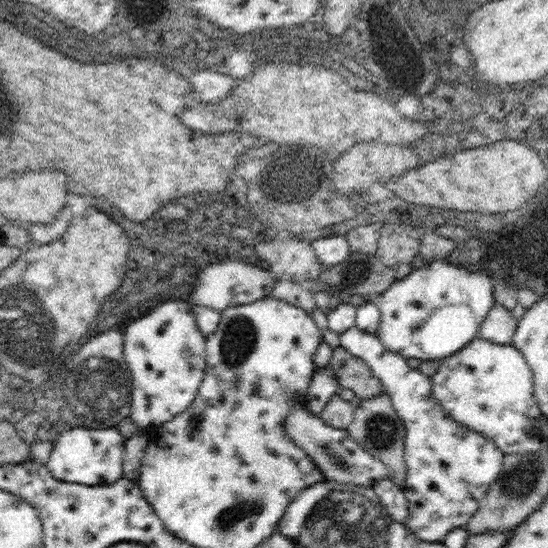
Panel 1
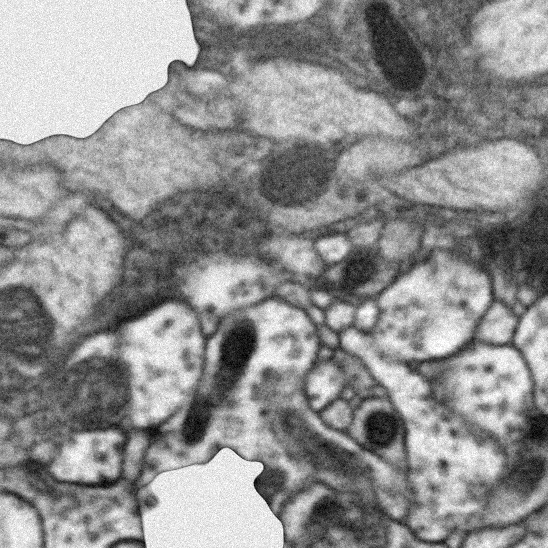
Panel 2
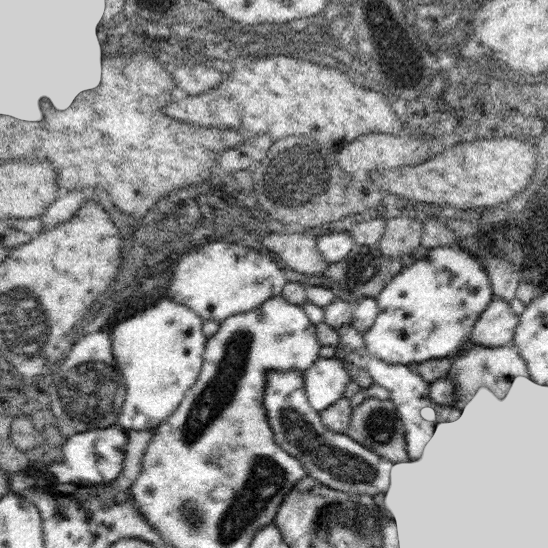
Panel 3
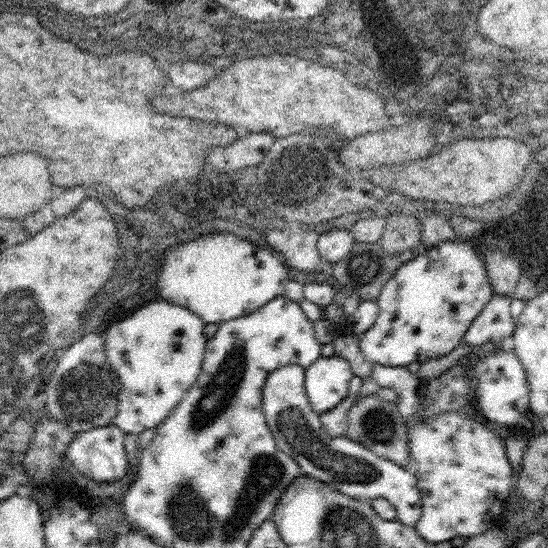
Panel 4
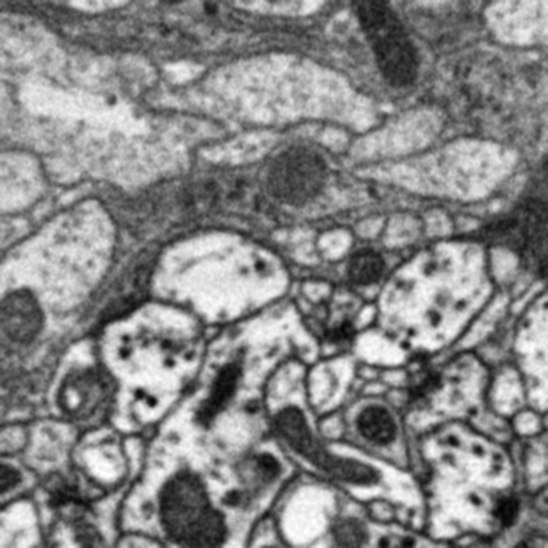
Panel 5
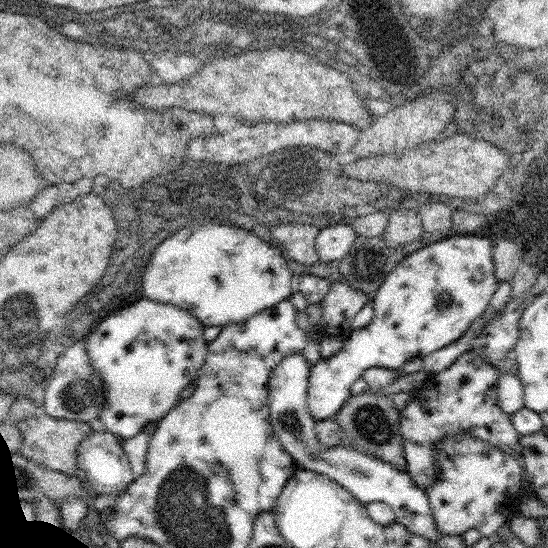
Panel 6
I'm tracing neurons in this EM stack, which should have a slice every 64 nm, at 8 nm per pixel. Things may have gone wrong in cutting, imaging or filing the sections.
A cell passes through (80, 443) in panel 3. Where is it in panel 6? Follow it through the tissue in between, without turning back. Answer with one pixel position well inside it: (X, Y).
(101, 456)

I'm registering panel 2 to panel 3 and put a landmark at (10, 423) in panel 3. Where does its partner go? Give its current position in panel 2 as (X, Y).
(10, 423)

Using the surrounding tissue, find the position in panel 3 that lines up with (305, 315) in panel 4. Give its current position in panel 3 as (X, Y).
(305, 315)

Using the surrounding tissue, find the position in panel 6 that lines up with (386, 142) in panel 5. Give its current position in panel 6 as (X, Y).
(386, 142)

